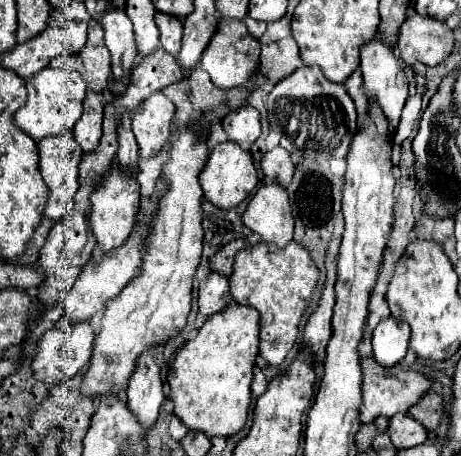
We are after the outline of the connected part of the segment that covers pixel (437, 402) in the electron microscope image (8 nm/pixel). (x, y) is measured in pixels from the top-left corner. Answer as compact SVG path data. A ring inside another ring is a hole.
M428 391L414 407L408 409L408 413L420 421L428 431L436 431L440 427L440 421L444 419L444 401L438 393Z

